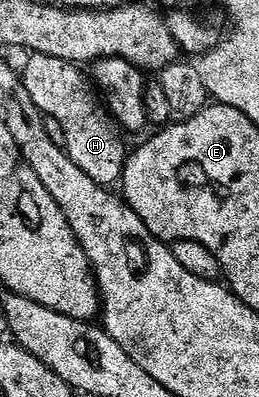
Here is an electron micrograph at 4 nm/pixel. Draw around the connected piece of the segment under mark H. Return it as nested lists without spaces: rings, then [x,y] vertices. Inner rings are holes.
[[[34,53],[28,59],[30,61],[26,63],[25,69],[23,68],[27,91],[50,122],[58,121],[61,124],[63,148],[75,163],[75,167],[79,167],[79,171],[87,171],[87,175],[91,175],[95,183],[106,187],[116,186],[125,176],[126,138],[105,108],[92,80],[86,74],[84,77],[77,70],[80,68],[71,61],[55,59],[42,53]]]

